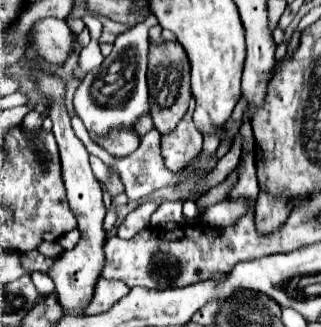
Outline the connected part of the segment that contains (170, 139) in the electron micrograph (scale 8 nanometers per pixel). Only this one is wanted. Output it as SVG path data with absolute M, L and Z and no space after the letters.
M192 99L178 129L162 137L162 155L170 171L180 171L202 151L202 133L196 131L192 118L195 106Z

